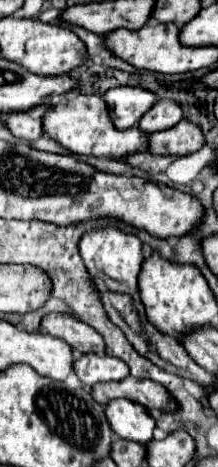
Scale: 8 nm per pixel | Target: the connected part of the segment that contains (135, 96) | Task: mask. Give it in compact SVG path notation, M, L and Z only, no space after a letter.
M121 86L107 90L105 100L113 112L113 122L117 124L117 128L131 128L133 124L139 124L141 116L147 110L153 108L157 96L143 88Z

